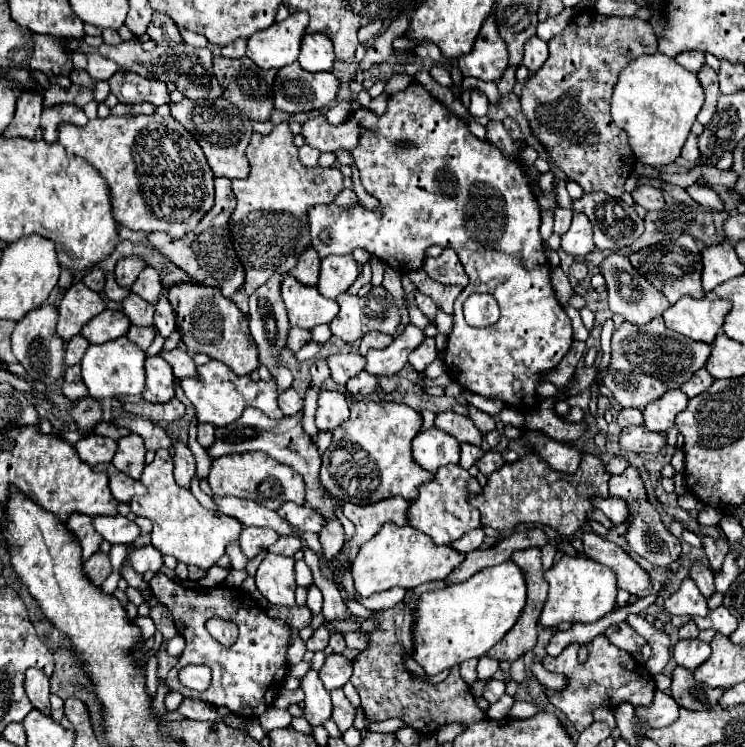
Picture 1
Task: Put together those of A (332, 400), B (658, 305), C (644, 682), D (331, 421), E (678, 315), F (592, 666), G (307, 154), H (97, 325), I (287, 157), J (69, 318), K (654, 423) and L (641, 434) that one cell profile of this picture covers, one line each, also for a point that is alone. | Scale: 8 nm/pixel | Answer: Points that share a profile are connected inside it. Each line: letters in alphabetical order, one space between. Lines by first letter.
A D
B
C F
E
G
H
I
J
K
L

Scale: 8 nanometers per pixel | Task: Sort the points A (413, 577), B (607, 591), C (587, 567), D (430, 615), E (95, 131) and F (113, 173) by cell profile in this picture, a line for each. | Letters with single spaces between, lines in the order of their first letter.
A
B C
D
E F

